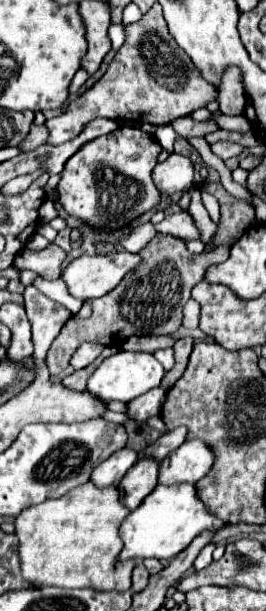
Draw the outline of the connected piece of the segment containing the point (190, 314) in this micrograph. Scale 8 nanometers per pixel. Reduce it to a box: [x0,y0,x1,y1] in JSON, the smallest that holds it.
[184,300,200,330]

